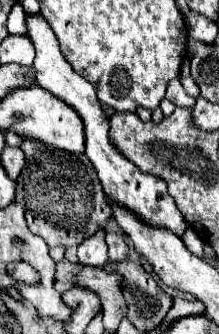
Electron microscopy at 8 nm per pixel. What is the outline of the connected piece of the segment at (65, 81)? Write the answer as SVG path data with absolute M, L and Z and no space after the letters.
M26 16L26 24L28 24L28 36L36 48L36 58L34 58L34 70L36 70L36 82L46 88L48 92L52 92L56 98L64 100L66 104L70 104L84 120L84 128L86 128L86 156L90 158L92 166L98 172L98 178L104 186L106 196L124 206L126 210L132 210L144 224L150 224L154 228L166 228L172 230L176 236L182 238L182 234L190 228L190 224L184 220L182 212L178 210L174 198L168 194L168 186L162 178L152 176L152 174L144 174L134 162L130 162L126 156L122 156L116 146L112 146L112 140L108 136L108 116L102 110L102 104L96 98L96 90L94 86L90 86L88 80L84 80L80 74L76 74L72 70L72 66L66 62L66 58L62 56L60 48L58 48L58 40L54 36L54 32L50 30L50 26L44 22L44 18L38 16Z

